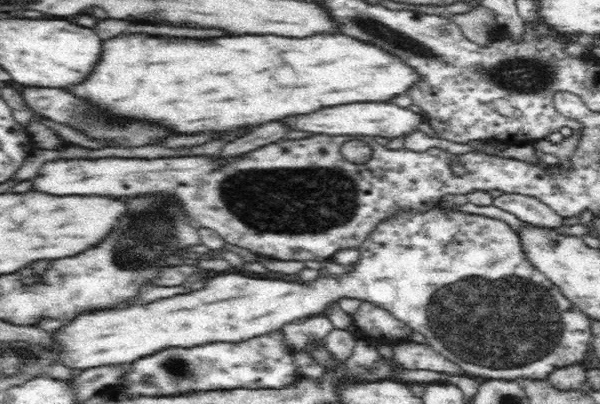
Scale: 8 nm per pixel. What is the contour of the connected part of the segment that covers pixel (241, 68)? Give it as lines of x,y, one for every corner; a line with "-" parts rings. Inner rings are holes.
117,34
103,39
103,60
99,60
99,68
91,72
91,80
87,84
79,84
79,88
67,88
65,92
71,92
75,96
83,96
83,100
91,100
93,104
99,104
103,112
111,112
115,120
155,120
155,124
171,124
175,132
183,134
195,134
195,132
207,132
207,130
233,130
247,124
263,124
269,120
281,120
285,116
297,116
297,114
309,114
327,106
339,106
339,104
351,104
351,102
389,102
393,96
403,94
409,86
417,82
417,74
413,68
401,62
399,57
387,54
385,50
377,50
377,46
371,46
367,42
359,42
351,36
343,34
319,34
309,38
285,38
285,36
223,36
223,38
171,38
171,36
147,36
147,34

